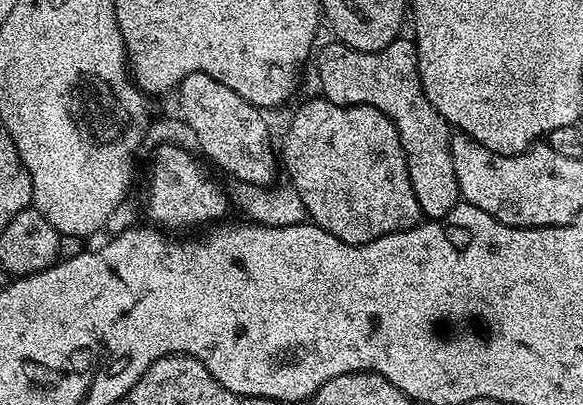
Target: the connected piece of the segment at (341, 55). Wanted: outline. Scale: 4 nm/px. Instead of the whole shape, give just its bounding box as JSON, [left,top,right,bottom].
[315,35,462,219]

